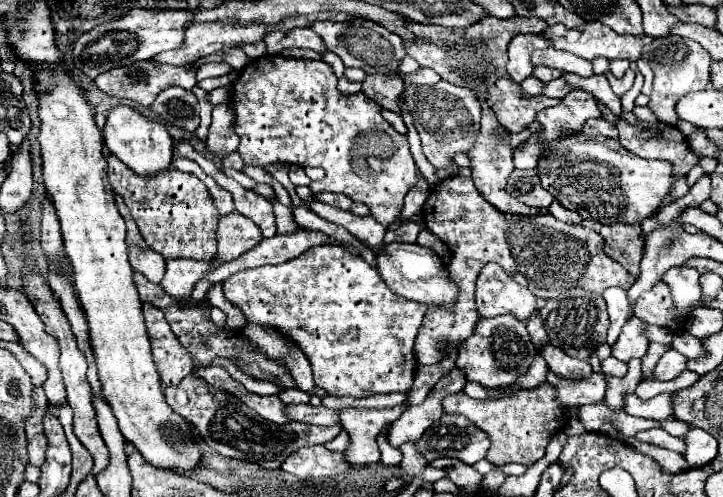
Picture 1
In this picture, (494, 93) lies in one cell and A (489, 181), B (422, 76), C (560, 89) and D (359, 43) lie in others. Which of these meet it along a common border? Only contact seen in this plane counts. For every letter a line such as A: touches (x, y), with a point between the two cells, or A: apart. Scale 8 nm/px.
A: touches (494, 113)
B: touches (433, 70)
C: touches (550, 96)
D: touches (403, 45)

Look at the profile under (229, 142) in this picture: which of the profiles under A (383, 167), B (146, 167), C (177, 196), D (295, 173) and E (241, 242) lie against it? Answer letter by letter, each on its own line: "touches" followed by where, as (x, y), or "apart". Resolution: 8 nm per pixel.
A: touches (234, 125)
B: apart
C: apart
D: apart
E: apart

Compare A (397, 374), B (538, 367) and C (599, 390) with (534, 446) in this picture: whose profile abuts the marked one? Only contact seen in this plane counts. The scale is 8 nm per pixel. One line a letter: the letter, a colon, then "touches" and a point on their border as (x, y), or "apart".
A: apart
B: touches (529, 388)
C: touches (558, 395)

